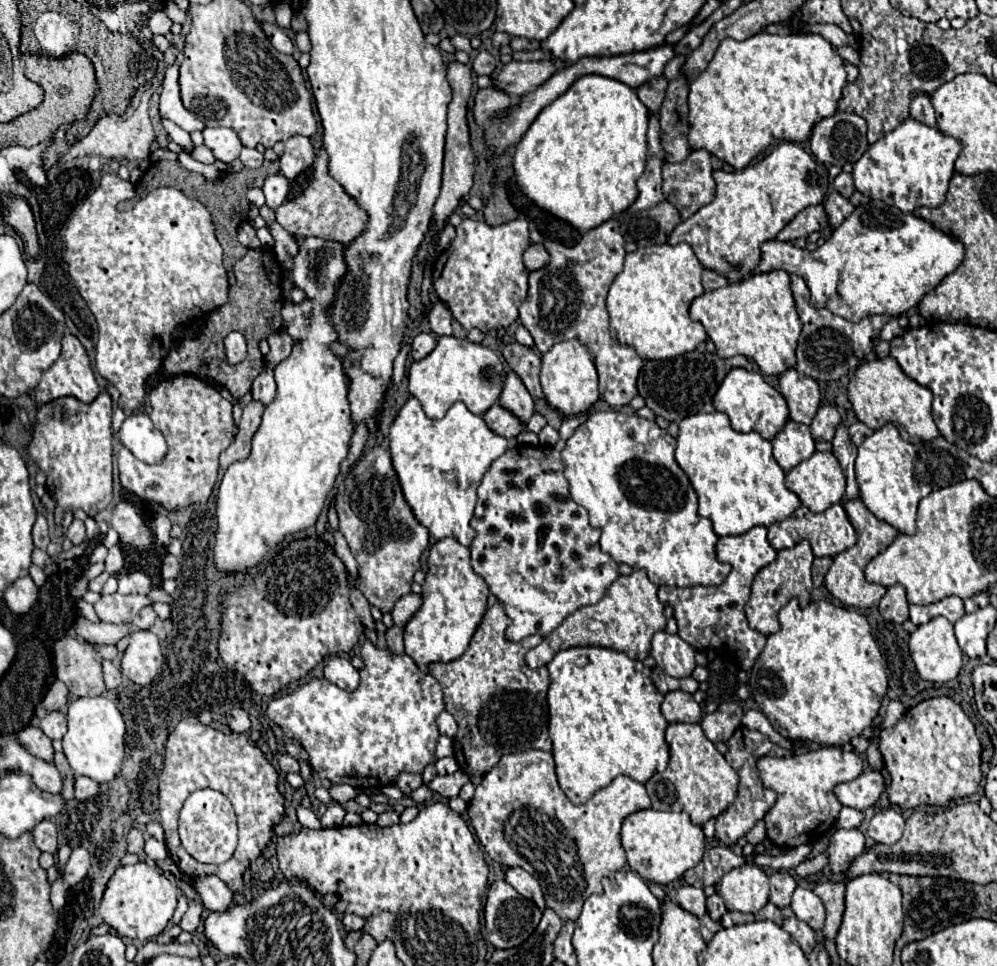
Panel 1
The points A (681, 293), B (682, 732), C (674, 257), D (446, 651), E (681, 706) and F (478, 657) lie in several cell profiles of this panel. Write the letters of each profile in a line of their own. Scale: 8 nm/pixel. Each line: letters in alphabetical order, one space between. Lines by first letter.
A C
B
D
E
F

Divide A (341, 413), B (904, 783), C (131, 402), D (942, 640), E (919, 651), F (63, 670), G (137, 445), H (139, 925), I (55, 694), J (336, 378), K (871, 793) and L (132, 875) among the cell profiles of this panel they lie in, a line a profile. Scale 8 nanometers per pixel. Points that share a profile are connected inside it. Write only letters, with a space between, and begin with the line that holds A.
A J
B
C
D E
F
G
H L
I
K

